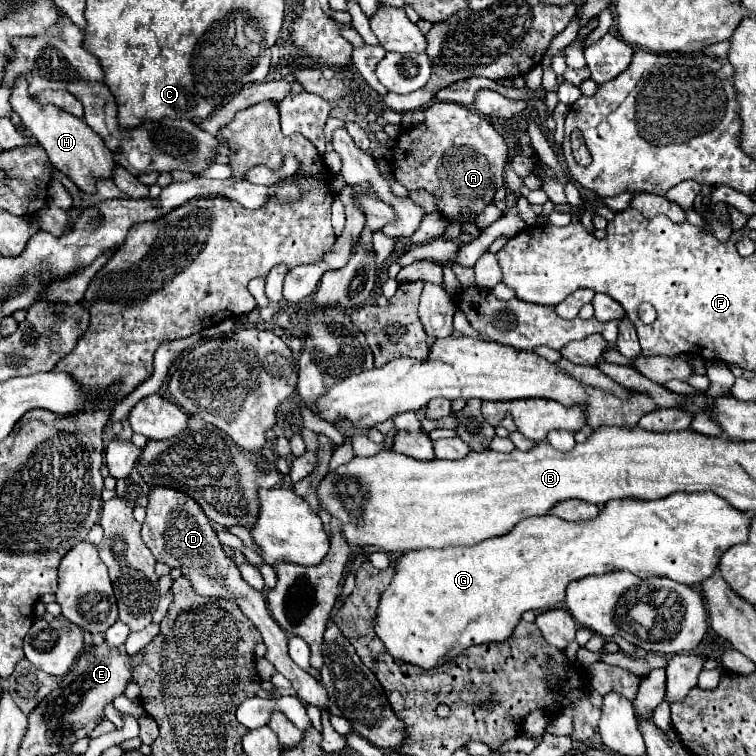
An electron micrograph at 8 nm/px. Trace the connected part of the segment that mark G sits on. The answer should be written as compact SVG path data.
M700 492L700 494L670 494L668 498L662 498L662 500L612 500L608 502L602 512L594 518L594 520L586 520L586 522L568 522L568 520L562 520L558 516L552 516L552 514L546 514L546 516L530 516L530 518L524 518L522 522L518 522L508 534L504 536L496 536L496 538L488 538L488 540L482 540L480 544L476 546L448 546L448 548L440 548L440 550L410 550L406 554L402 554L396 562L396 574L388 586L388 590L384 590L382 598L380 598L380 606L376 610L376 620L374 620L374 628L376 628L376 634L378 638L384 642L384 646L388 648L388 652L404 662L410 662L410 664L416 664L420 668L434 668L436 664L440 662L446 662L448 658L460 654L462 650L466 650L468 646L474 646L474 644L486 644L486 642L502 642L506 640L514 626L518 624L518 620L522 618L522 614L526 610L548 610L548 608L554 608L556 604L560 604L564 600L564 590L570 582L574 580L580 580L584 576L598 576L598 574L608 574L612 570L628 570L632 574L636 574L638 578L650 578L650 576L666 576L674 582L680 582L680 584L700 584L704 578L708 578L718 562L720 562L720 556L734 544L738 542L746 542L748 538L748 526L750 526L750 520L752 516L744 514L744 512L738 512L734 510L728 502L720 500L716 494L710 494L710 492Z

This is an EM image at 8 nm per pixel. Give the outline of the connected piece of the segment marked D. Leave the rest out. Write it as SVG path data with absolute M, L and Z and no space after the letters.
M154 486L150 496L148 496L148 506L146 506L146 520L142 524L142 540L154 554L156 562L168 564L170 568L180 568L182 576L186 576L194 588L196 594L208 596L208 598L226 598L238 604L244 616L248 616L254 626L260 630L264 644L268 648L266 658L276 666L280 674L284 674L290 682L296 694L306 702L314 704L322 710L328 710L328 694L324 686L314 680L308 672L300 670L290 654L288 654L288 638L284 630L272 620L264 596L256 592L252 586L248 586L238 570L238 566L232 562L232 558L224 552L216 530L210 526L208 516L200 508L196 500L192 500L188 494L176 488L164 488L164 486Z

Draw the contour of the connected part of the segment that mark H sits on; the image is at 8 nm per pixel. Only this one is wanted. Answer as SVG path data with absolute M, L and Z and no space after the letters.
M24 76L14 80L10 104L12 104L12 110L22 118L22 124L28 128L28 132L46 150L50 162L60 172L64 172L80 190L92 192L96 178L110 178L114 158L112 158L112 152L104 146L102 138L96 132L92 132L84 120L80 120L52 104L36 102L36 98L28 94L28 82L24 80Z

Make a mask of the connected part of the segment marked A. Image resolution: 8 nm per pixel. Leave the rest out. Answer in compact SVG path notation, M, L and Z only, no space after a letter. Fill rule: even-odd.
M434 102L424 110L426 118L418 126L408 132L402 132L394 144L392 154L392 174L394 178L408 190L424 188L436 198L436 206L440 214L444 214L450 222L458 222L460 212L476 212L480 214L492 200L498 188L502 188L502 168L508 160L508 146L504 138L494 130L494 126L482 118L478 112L470 112L468 108L452 102Z

